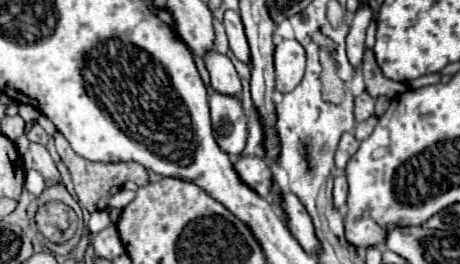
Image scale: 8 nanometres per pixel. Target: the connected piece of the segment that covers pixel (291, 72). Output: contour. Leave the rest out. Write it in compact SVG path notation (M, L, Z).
M278 40L274 48L276 90L292 92L304 76L304 48L298 40Z

